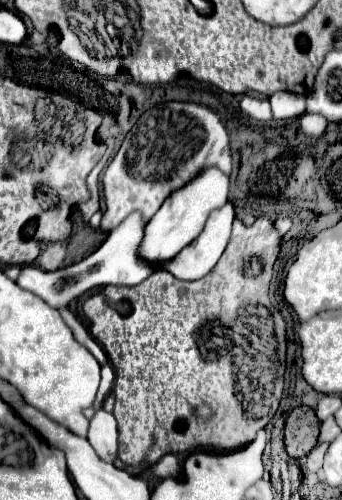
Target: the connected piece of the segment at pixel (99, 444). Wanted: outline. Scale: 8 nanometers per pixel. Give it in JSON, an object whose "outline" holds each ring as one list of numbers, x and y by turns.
{"outline":[[98,410,92,416,88,442,92,444,92,448,102,460,114,462,116,450,118,450,118,432,116,432,116,418,110,412]]}

